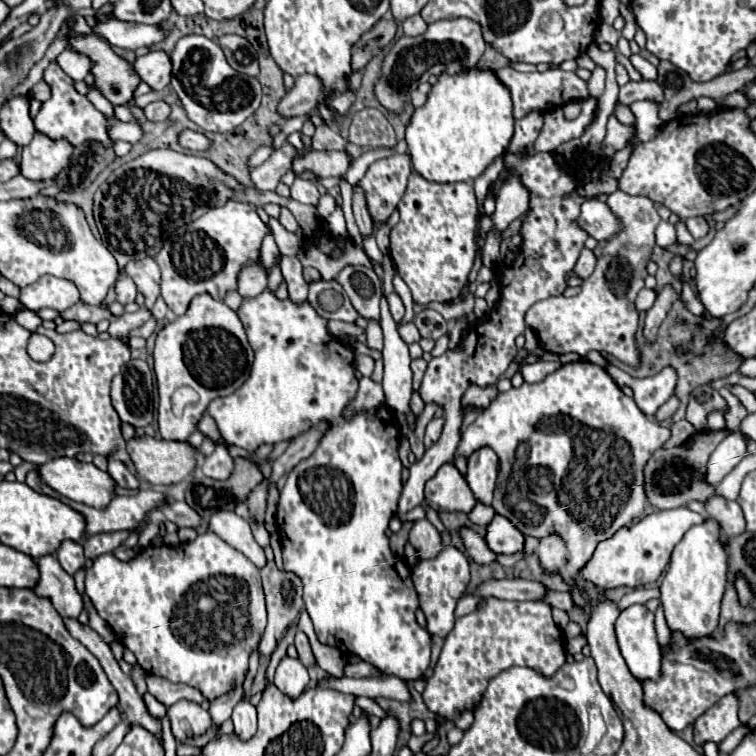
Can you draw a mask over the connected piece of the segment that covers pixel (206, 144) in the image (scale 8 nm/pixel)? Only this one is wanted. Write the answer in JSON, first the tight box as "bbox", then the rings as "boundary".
{"bbox":[177,130,211,152],"boundary":[[[183,130],[177,136],[177,142],[179,142],[179,146],[189,148],[189,150],[195,150],[195,152],[201,152],[201,150],[211,148],[211,140],[205,134],[195,132],[195,130]]]}

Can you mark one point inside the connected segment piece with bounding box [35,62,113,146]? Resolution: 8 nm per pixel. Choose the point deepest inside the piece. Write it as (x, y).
(67, 114)

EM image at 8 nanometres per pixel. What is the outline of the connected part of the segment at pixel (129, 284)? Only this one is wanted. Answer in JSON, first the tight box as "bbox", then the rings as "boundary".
{"bbox":[115,272,137,304],"boundary":[[[119,272],[117,280],[115,280],[115,294],[117,294],[117,302],[121,302],[121,304],[135,302],[137,288],[135,288],[135,282],[125,272]]]}

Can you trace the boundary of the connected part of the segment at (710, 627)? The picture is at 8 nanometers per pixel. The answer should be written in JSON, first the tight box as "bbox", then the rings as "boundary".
{"bbox":[661,518,727,638],"boundary":[[[707,518],[703,524],[689,528],[683,540],[673,548],[667,574],[661,582],[661,604],[671,630],[679,630],[689,638],[711,636],[717,630],[719,606],[727,584],[727,550],[721,542],[717,520]]]}

